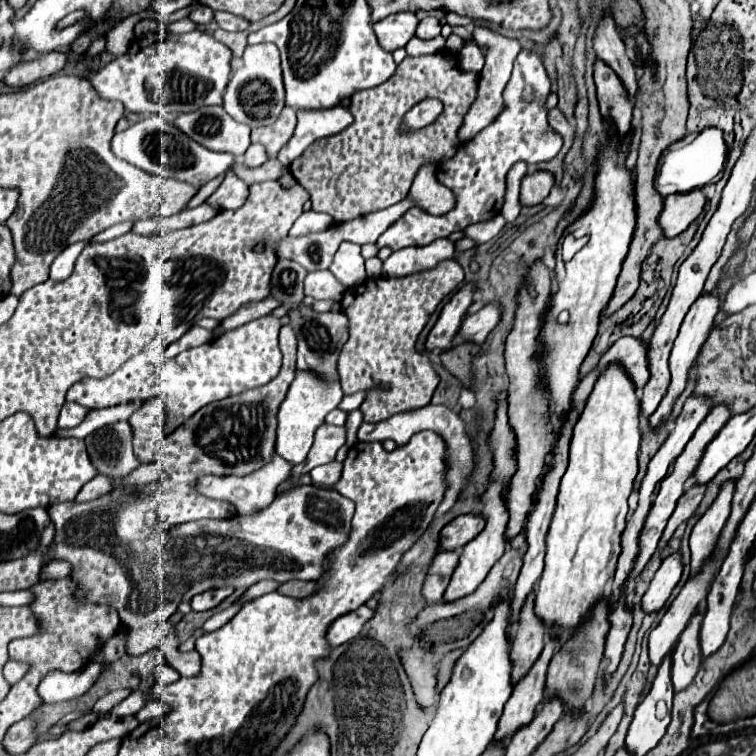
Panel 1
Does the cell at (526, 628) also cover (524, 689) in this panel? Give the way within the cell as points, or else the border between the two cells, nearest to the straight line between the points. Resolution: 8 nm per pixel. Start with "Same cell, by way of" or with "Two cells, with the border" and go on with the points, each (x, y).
Two cells, with the border (514, 685), (533, 667), (537, 658), (539, 658), (539, 654), (543, 651), (546, 637), (549, 635)

